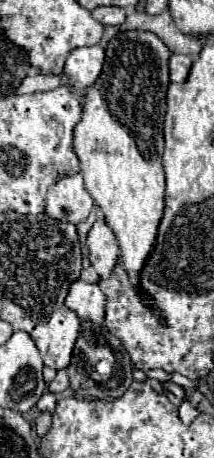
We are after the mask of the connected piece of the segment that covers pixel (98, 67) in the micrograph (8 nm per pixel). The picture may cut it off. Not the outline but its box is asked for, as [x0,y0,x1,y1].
[64,47,104,91]

